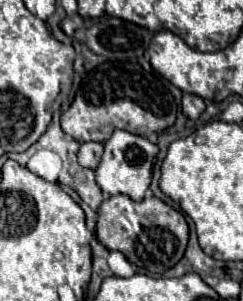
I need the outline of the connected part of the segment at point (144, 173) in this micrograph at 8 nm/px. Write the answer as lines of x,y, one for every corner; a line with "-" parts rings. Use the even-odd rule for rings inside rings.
114,130
114,134
104,142
104,152
100,158
96,172
96,182
102,188
102,192
114,196
114,194
126,194
134,202
140,202
150,188
152,180
152,166
158,156
158,146
152,144
148,138
126,132
126,130

